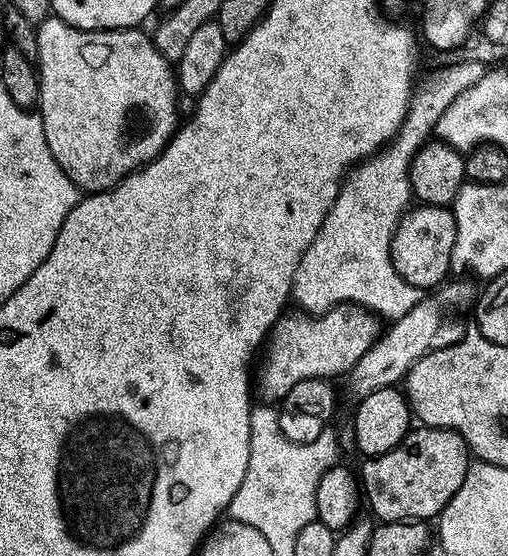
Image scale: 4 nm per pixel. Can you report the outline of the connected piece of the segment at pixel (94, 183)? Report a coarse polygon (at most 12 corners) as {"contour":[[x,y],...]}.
{"contour":[[36,25],[39,115],[107,192],[179,127],[174,65],[137,28]]}

